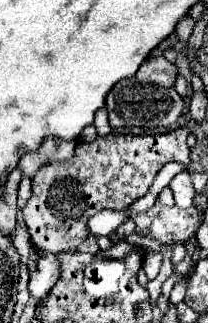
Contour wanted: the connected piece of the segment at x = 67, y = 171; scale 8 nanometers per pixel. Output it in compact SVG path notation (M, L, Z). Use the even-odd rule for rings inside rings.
M189 128L157 135L97 136L93 142L77 140L75 158L41 166L33 176L33 194L23 208L31 242L41 258L47 252L75 252L77 246L89 236L87 220L99 210L127 210L137 198L145 196L151 188L155 174L167 162L181 162L189 166ZM69 178L71 182L57 182Z

